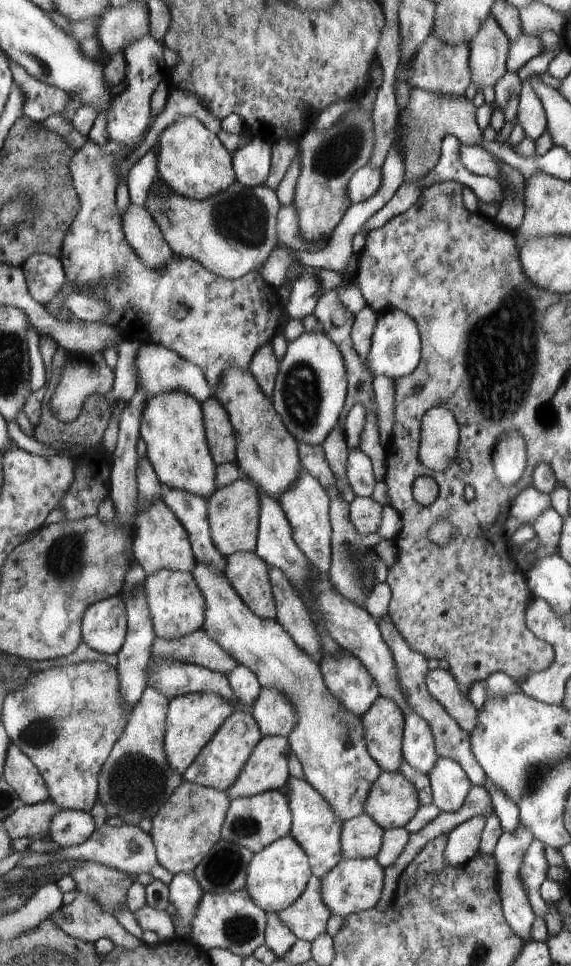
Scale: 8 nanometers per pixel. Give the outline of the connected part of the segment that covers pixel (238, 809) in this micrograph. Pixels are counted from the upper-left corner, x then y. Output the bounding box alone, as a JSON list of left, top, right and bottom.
[220,790,292,854]

